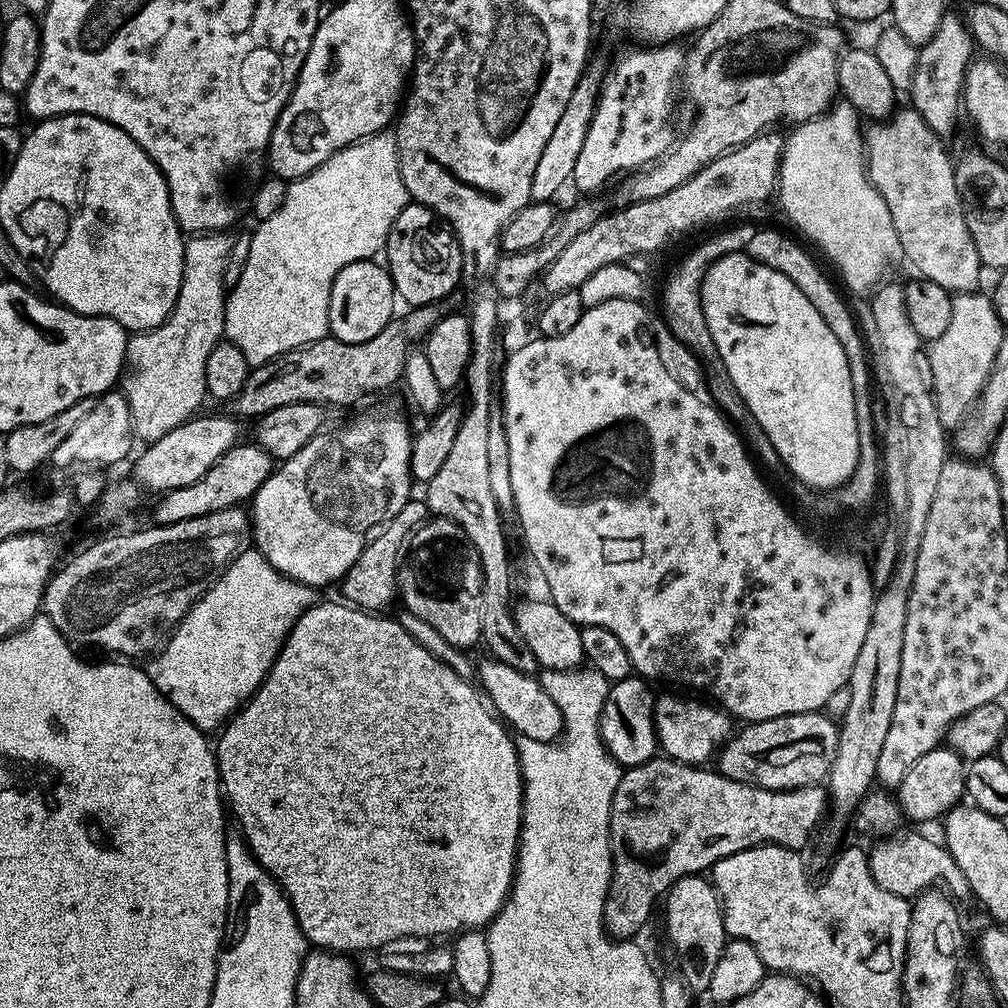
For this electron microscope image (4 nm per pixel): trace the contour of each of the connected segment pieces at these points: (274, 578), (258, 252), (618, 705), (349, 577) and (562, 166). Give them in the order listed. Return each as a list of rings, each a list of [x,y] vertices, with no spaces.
[[[255,550],[246,551],[238,558],[234,558],[232,565],[212,583],[212,587],[206,590],[204,597],[180,619],[180,623],[172,629],[170,635],[165,639],[162,647],[159,649],[158,655],[152,658],[157,658],[157,660],[149,659],[147,661],[147,663],[149,662],[149,664],[146,664],[147,674],[154,682],[156,689],[190,722],[194,722],[194,726],[198,726],[200,731],[205,734],[212,734],[212,731],[215,733],[217,730],[223,729],[224,725],[232,719],[237,709],[260,689],[260,683],[268,677],[272,663],[278,658],[278,654],[282,650],[282,646],[285,640],[287,640],[290,630],[302,618],[302,614],[306,614],[306,610],[310,610],[317,603],[317,589],[297,580],[291,580],[289,576],[284,576],[278,570],[274,570],[274,566],[270,566],[270,562],[260,552]]]
[[[392,130],[338,150],[310,174],[291,181],[282,210],[255,225],[242,278],[227,293],[227,343],[238,346],[249,366],[255,366],[325,339],[334,278],[346,266],[385,251],[390,230],[408,203]]]
[[[631,674],[615,681],[609,687],[608,697],[600,715],[600,737],[604,740],[604,747],[610,755],[616,759],[617,764],[624,768],[633,768],[642,762],[653,759],[658,752],[658,741],[656,739],[656,702],[657,697],[652,696],[649,681],[639,675]]]
[[[409,499],[408,505],[402,509],[397,516],[380,529],[378,538],[374,538],[362,550],[358,562],[350,566],[350,570],[339,581],[338,588],[344,591],[343,599],[349,605],[361,610],[367,610],[373,614],[383,613],[398,596],[398,573],[402,563],[402,553],[410,539],[410,533],[414,526],[419,526],[429,519],[428,505],[423,499]]]
[[[585,74],[574,86],[574,94],[570,94],[570,102],[566,102],[566,110],[562,110],[562,118],[558,118],[558,126],[554,126],[554,134],[546,141],[542,155],[538,157],[538,166],[534,170],[534,182],[530,182],[530,194],[536,202],[552,202],[556,195],[571,181],[574,174],[574,162],[578,154],[582,154],[582,142],[586,142],[586,130],[594,118],[596,100],[600,97],[602,80],[599,75]]]

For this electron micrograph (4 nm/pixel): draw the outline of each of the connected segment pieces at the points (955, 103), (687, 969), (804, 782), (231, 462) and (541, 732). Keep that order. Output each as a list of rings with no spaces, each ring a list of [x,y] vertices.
[[[945,14],[938,30],[934,30],[934,38],[919,45],[910,89],[910,104],[918,114],[922,114],[922,118],[926,118],[926,126],[930,126],[930,130],[942,138],[948,138],[956,128],[956,119],[961,119],[964,72],[973,56],[974,41],[967,24],[959,15]]]
[[[700,874],[683,876],[668,889],[663,904],[664,926],[668,930],[668,940],[676,951],[676,960],[680,963],[679,975],[693,990],[708,989],[714,966],[718,966],[718,958],[722,958],[726,943],[724,906],[719,894],[712,887],[711,879]]]
[[[823,711],[786,714],[741,728],[725,741],[717,755],[716,768],[724,777],[771,792],[810,788],[827,781],[840,742],[840,730],[833,717]]]
[[[241,442],[232,448],[194,486],[182,486],[178,490],[170,490],[159,497],[156,504],[156,524],[173,524],[190,518],[205,516],[223,508],[234,508],[251,501],[256,491],[270,478],[274,471],[274,458],[255,442]]]
[[[485,658],[481,664],[478,664],[478,676],[479,672],[481,684],[479,687],[486,695],[487,703],[516,736],[534,738],[534,742],[559,740],[560,735],[564,733],[564,708],[561,701],[559,704],[536,681],[535,675],[527,676],[506,666],[506,662],[498,662],[491,658]]]

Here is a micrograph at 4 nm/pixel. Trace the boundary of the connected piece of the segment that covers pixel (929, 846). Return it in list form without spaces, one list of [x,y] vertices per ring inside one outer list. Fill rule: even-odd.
[[[903,832],[881,843],[884,844],[881,848],[871,849],[868,865],[874,882],[878,882],[882,890],[890,890],[890,894],[898,894],[905,898],[915,898],[920,893],[939,886],[951,893],[957,901],[969,899],[966,874],[962,874],[958,862],[954,862],[947,847],[939,839],[931,840],[930,837],[923,836],[920,832]]]

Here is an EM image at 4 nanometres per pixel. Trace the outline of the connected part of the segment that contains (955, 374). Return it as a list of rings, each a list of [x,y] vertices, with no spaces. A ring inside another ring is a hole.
[[[977,290],[953,295],[950,326],[926,348],[934,374],[938,422],[945,430],[955,429],[979,400],[1006,334],[1006,324],[995,312],[991,295],[982,293]]]

